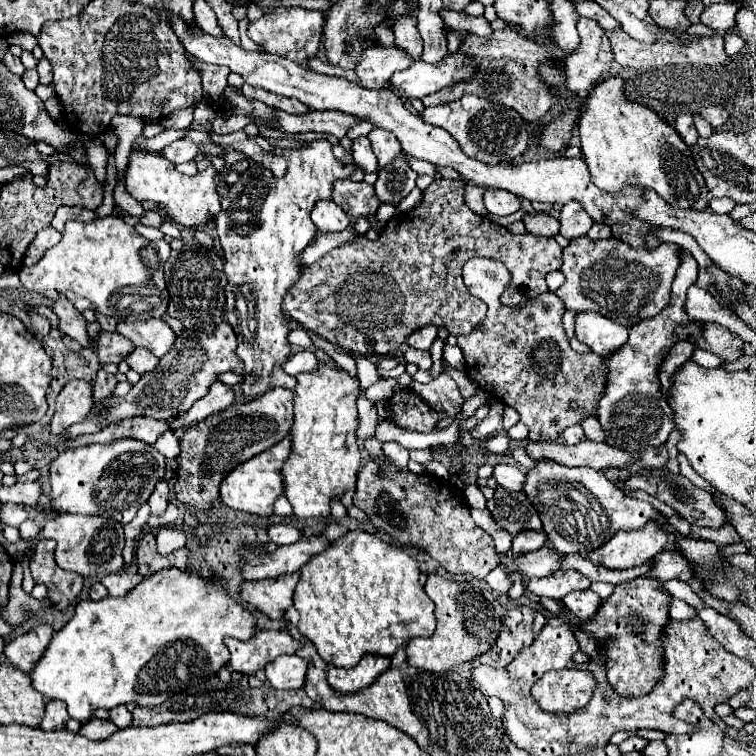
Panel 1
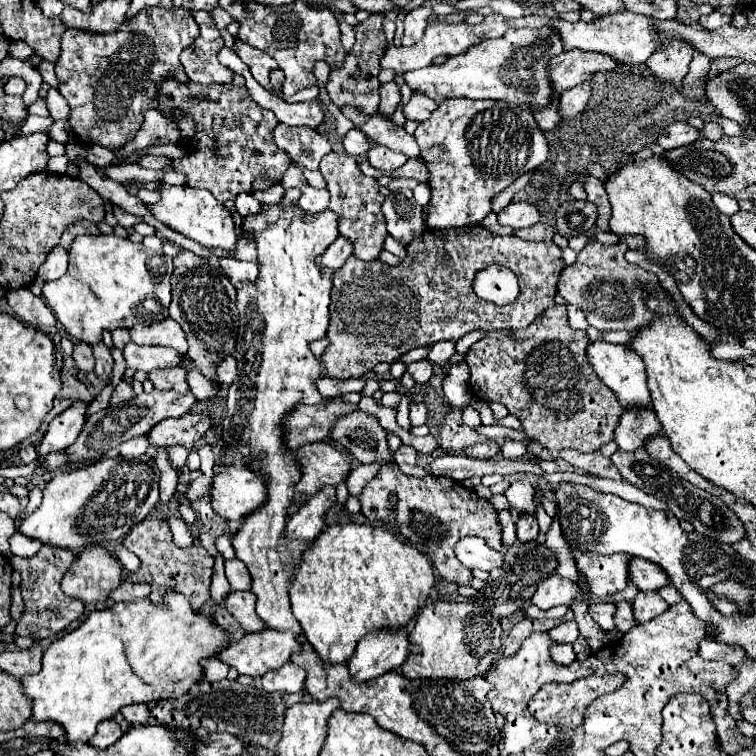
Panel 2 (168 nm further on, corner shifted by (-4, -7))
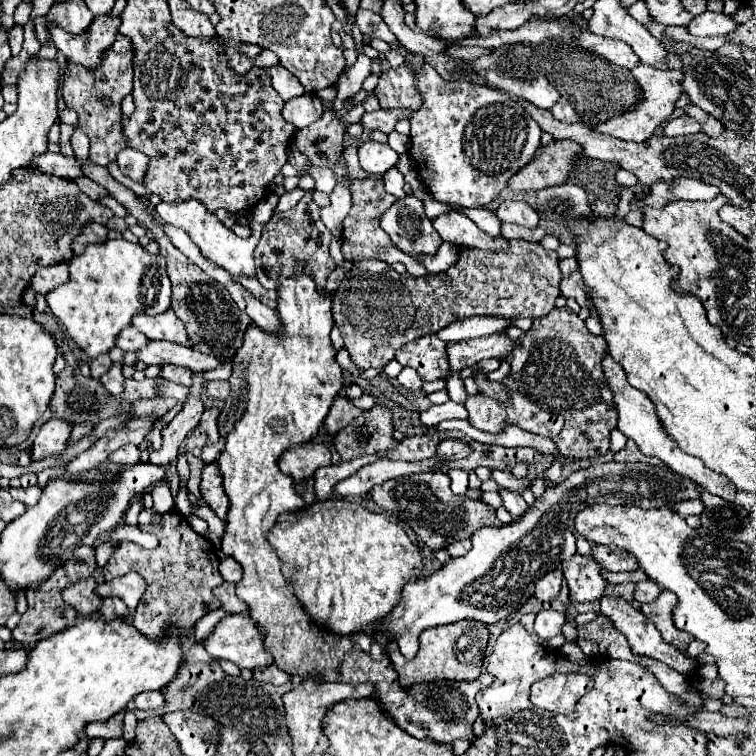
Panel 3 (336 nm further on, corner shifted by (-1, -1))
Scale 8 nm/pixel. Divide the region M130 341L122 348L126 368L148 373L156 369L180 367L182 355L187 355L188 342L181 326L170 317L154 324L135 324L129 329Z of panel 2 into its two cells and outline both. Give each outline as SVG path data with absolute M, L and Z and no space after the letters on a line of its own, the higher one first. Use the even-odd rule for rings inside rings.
M170 317L154 324L135 324L129 329L130 341L146 346L171 347L187 355L188 342L181 326Z
M132 341L122 348L122 353L126 368L143 370L145 373L161 368L180 367L182 361L182 354L174 348L140 345Z

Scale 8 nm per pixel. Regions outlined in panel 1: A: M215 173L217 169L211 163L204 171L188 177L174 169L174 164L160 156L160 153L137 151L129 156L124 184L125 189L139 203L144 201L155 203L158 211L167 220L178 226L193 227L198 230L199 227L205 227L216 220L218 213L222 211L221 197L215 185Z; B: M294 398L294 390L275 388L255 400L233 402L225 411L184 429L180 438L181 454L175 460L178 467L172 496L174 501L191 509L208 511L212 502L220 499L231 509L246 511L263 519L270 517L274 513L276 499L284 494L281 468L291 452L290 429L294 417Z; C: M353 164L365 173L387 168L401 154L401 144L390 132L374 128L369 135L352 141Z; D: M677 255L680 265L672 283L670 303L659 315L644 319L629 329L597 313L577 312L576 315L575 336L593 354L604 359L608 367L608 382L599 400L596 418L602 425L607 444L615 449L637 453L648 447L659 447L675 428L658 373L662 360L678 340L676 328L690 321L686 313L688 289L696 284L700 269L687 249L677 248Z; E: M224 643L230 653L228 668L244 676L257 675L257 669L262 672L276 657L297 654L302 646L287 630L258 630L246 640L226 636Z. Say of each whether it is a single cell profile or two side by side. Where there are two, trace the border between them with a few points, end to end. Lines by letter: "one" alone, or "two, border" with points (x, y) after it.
A: one
B: two, border (289, 434), (263, 452), (254, 454), (240, 463), (218, 485), (217, 496), (219, 498)
C: two, border (367, 136), (373, 153), (378, 169)
D: two, border (629, 329), (627, 340), (623, 346), (604, 359)
E: one

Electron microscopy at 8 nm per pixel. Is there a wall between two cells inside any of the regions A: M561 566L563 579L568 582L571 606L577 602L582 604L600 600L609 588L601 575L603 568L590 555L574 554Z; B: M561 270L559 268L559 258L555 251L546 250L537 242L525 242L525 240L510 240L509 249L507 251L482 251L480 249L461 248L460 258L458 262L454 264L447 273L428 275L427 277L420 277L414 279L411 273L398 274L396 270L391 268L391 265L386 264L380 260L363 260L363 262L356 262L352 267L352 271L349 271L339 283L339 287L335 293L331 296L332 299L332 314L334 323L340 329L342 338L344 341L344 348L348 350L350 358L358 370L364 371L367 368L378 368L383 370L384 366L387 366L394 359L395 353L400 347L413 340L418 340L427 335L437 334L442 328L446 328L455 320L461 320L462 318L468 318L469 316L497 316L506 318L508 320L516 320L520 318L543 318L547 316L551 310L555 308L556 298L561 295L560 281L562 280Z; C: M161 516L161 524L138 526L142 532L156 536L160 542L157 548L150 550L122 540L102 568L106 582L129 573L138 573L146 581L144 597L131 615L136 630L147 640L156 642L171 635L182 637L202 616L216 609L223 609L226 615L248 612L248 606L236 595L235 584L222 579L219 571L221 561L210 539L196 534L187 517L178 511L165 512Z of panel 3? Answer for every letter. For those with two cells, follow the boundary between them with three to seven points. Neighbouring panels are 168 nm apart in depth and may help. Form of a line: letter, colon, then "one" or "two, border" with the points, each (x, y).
A: one
B: one
C: two, border (224, 582), (220, 583), (212, 591), (213, 595), (220, 602), (221, 607)

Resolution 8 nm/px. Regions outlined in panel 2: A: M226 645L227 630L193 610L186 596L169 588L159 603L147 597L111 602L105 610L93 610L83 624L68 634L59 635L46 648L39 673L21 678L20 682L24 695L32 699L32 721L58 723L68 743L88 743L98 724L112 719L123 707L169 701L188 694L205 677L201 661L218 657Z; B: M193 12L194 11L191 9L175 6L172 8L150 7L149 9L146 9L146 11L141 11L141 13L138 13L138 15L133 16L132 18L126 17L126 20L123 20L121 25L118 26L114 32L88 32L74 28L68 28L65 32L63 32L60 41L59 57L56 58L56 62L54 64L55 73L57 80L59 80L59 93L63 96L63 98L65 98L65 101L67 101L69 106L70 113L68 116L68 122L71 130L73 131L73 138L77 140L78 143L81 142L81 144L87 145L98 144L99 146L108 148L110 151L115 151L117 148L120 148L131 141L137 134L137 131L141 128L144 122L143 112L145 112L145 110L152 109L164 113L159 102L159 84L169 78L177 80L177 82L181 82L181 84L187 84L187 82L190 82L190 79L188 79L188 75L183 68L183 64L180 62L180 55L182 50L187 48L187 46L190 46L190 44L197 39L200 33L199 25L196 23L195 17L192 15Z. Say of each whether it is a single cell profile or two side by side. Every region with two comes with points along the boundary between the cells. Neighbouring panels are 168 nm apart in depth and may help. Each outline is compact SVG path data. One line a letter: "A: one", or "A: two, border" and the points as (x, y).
A: one
B: one

